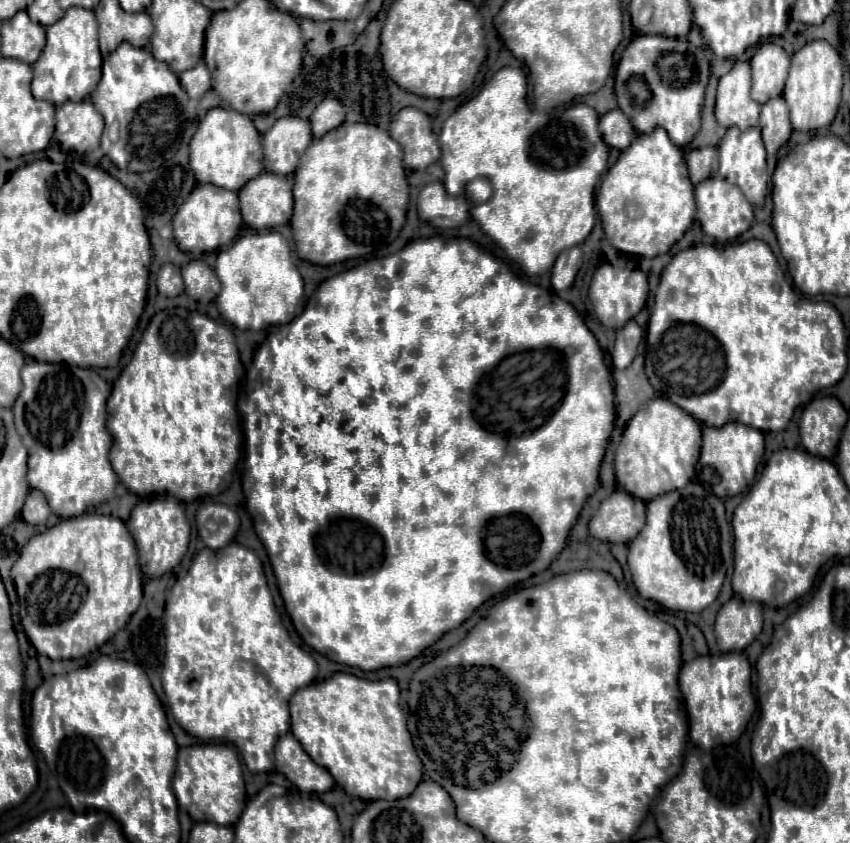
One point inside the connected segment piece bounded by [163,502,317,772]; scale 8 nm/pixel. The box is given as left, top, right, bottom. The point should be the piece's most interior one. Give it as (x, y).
(229, 670)

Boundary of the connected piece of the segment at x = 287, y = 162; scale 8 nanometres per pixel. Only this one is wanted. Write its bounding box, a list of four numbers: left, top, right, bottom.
[263,116,311,176]

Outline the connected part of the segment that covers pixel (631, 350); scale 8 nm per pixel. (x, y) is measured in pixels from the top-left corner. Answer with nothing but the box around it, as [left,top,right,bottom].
[613,320,641,370]

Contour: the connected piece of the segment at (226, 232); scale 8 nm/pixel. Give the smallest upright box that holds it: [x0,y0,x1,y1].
[173,184,241,252]

